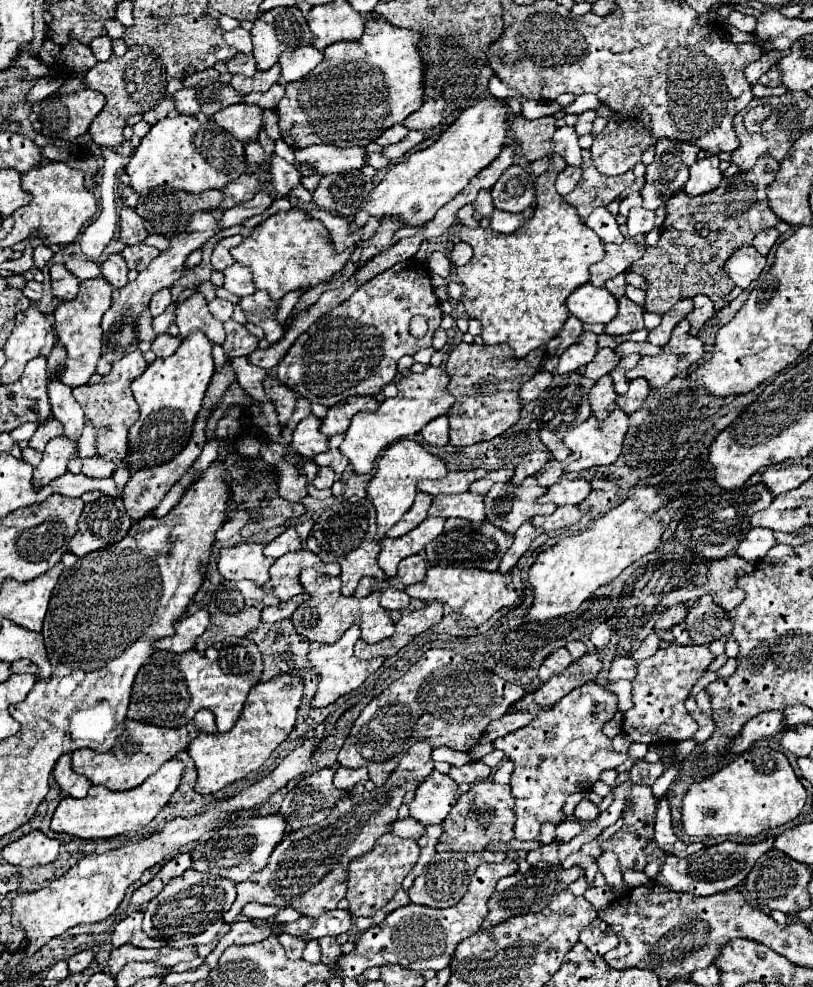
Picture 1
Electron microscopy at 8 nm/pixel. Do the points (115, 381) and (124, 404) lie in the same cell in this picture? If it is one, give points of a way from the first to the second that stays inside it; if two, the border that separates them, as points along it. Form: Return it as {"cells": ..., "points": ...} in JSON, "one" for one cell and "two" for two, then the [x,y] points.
{"cells":"one","points":[[114,396]]}

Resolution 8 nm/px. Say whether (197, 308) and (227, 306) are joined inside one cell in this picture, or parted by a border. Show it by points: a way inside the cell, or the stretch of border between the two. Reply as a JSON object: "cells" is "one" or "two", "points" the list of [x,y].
{"cells":"two","points":[[208,302],[209,311],[219,321],[224,322]]}

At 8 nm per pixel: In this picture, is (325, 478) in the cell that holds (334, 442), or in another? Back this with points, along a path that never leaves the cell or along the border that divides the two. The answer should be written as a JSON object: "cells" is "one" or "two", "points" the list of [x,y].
{"cells":"two","points":[[320,468],[331,468],[340,478]]}

